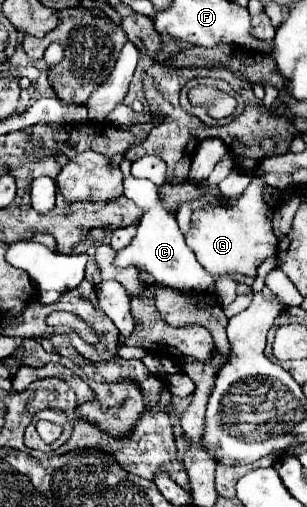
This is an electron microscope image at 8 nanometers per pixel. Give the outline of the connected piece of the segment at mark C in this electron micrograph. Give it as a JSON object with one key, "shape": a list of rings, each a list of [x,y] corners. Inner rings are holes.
{"shape":[[[135,176],[123,178],[123,188],[125,188],[123,194],[127,198],[131,198],[137,206],[141,206],[145,210],[145,216],[143,216],[143,222],[137,228],[137,236],[131,242],[131,246],[117,252],[115,264],[119,268],[125,268],[129,264],[137,266],[137,268],[143,268],[155,278],[157,284],[165,284],[165,286],[171,286],[175,290],[191,290],[191,292],[197,292],[197,290],[203,292],[205,288],[213,290],[215,288],[213,276],[203,272],[195,254],[191,254],[191,250],[185,246],[185,238],[179,232],[175,216],[167,214],[167,210],[161,206],[159,194],[157,194],[159,188],[153,182],[141,180],[141,178],[135,178]]]}

